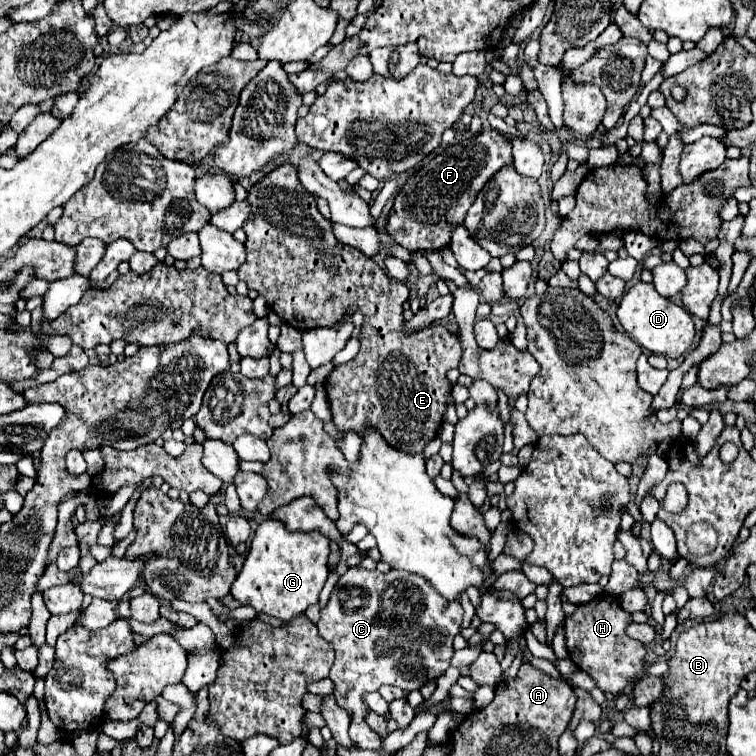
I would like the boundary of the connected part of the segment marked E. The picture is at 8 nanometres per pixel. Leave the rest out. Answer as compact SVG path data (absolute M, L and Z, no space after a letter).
M283 163L281 167L277 167L275 171L271 171L267 177L263 177L259 183L255 183L255 185L249 189L247 201L251 203L253 213L251 213L251 217L249 217L249 219L245 221L245 225L243 225L243 229L245 229L245 233L247 233L247 241L245 241L247 261L245 261L245 263L241 265L241 269L239 269L239 279L245 281L249 289L259 291L259 293L267 299L267 305L271 307L271 311L275 311L285 323L289 323L291 327L301 329L301 331L307 331L307 329L317 327L332 326L336 324L341 317L347 313L347 309L351 309L351 307L359 307L359 311L365 315L365 321L363 321L363 325L361 325L361 335L359 335L361 349L359 349L357 357L351 359L351 361L345 363L345 365L335 367L333 373L331 373L331 375L327 377L327 381L325 381L325 389L327 389L327 397L329 397L333 421L335 421L337 429L339 429L339 431L353 431L353 433L357 433L359 437L363 437L365 429L371 427L371 429L377 429L379 433L383 433L383 435L385 435L385 441L387 441L389 445L393 445L395 449L399 449L399 451L403 451L403 453L411 453L411 455L423 453L425 445L435 439L435 435L437 435L437 431L439 431L439 427L441 427L441 423L443 423L443 413L445 413L445 403L447 403L447 393L449 393L449 383L447 383L447 377L445 377L445 375L447 375L449 369L457 367L459 361L461 361L461 345L459 345L457 335L449 333L443 325L429 325L429 327L419 329L417 333L411 333L411 335L405 333L405 329L403 329L403 323L405 323L405 319L403 319L403 303L409 299L409 287L407 287L405 283L401 283L401 281L393 281L371 257L365 257L359 249L353 249L353 247L349 247L349 245L341 245L341 243L337 241L337 237L335 237L335 233L333 233L333 223L331 223L329 219L325 219L325 217L319 213L319 209L317 209L317 205L315 205L315 199L313 199L311 193L305 191L303 185L299 183L297 169L295 169L293 163Z

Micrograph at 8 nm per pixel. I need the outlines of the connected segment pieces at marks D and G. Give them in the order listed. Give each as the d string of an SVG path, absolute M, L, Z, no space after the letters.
M639 281L637 285L633 285L619 301L617 319L623 325L623 331L629 337L633 337L643 349L665 357L681 357L691 347L695 337L695 325L691 321L691 313L685 307L673 303L671 299L661 297L655 291L653 283Z
M267 519L259 523L245 565L233 581L231 595L241 605L251 605L255 611L289 621L301 615L309 605L319 601L319 593L327 581L329 539L319 531L289 531L283 521Z

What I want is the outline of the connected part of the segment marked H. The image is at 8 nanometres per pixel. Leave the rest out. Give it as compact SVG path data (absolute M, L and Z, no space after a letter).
M601 593L589 603L577 605L575 613L565 615L565 637L567 637L567 651L571 661L585 673L589 673L601 691L609 691L619 695L629 683L635 681L639 673L645 671L645 655L647 647L641 641L633 641L625 629L631 625L631 613L621 607L619 599Z

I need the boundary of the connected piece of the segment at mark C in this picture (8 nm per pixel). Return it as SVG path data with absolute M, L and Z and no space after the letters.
M351 567L335 585L327 607L321 611L321 619L317 623L319 635L327 639L335 647L335 663L331 667L329 679L335 683L335 699L337 705L349 711L351 727L349 737L355 741L361 749L379 749L381 739L369 725L365 725L365 713L369 713L369 707L365 705L363 697L369 691L379 691L381 685L397 685L401 689L413 691L421 689L429 681L437 681L441 673L445 673L447 667L451 667L451 657L455 653L453 649L453 637L459 633L463 619L463 609L459 603L445 601L423 577L417 577L413 573L395 571L379 573L379 571L367 571L361 567Z

